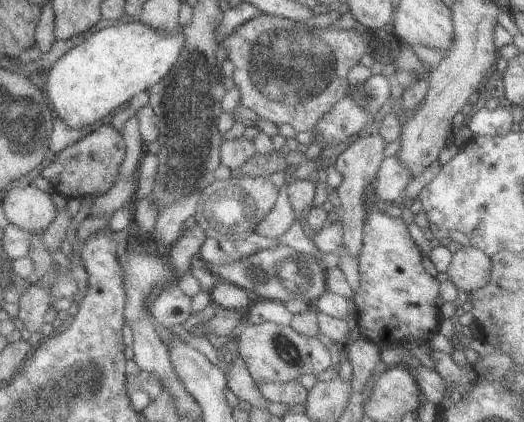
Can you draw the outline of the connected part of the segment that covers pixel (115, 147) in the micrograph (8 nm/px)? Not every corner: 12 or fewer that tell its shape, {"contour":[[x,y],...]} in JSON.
{"contour":[[102,124],[40,167],[53,191],[81,200],[106,193],[125,156]]}

